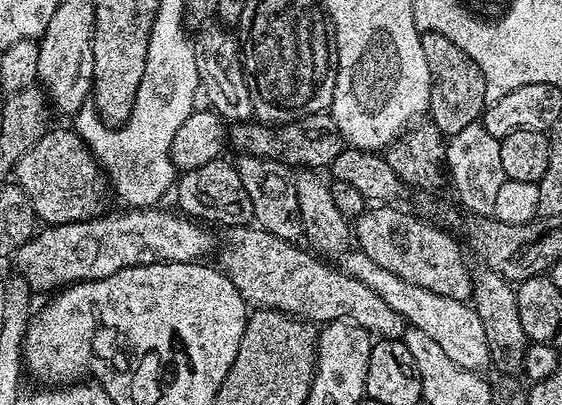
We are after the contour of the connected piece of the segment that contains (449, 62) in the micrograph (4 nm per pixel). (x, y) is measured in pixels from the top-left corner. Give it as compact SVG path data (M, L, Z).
M422 32L421 45L423 55L427 57L427 70L431 70L431 98L427 116L442 135L448 138L482 119L487 107L483 73L451 38L445 38L442 34Z

